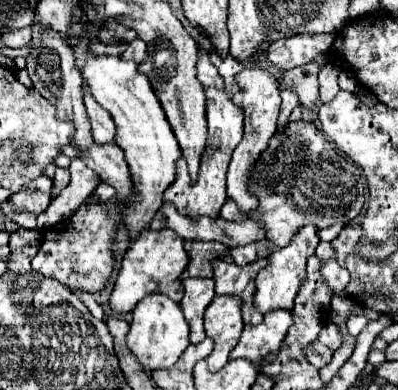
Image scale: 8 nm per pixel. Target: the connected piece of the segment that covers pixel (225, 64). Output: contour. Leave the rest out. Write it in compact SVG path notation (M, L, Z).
M212 53L212 63L218 67L220 75L224 77L224 83L228 83L228 95L234 95L236 93L234 75L238 71L242 71L242 65L232 55L228 55L226 59L222 59L222 57L218 57L218 53Z

